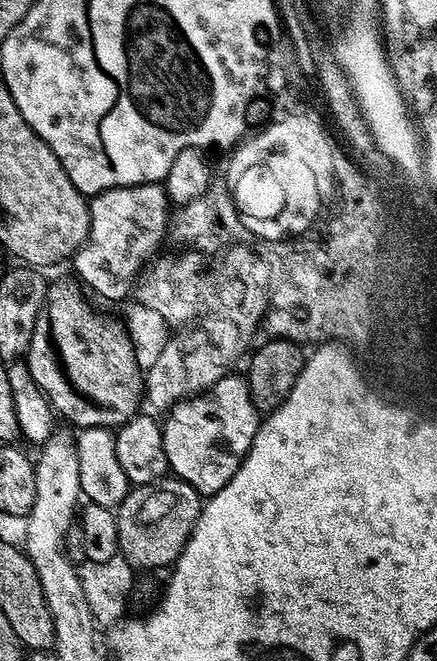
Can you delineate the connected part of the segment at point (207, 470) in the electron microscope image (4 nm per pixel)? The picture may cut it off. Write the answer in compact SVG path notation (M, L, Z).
M229 374L207 392L202 392L199 396L191 396L189 400L181 400L179 404L175 404L167 413L166 419L168 421L163 421L162 427L169 469L179 479L194 486L194 490L199 492L201 497L207 498L213 496L218 490L222 490L222 486L226 486L226 482L234 478L240 463L244 460L244 455L254 442L254 434L260 429L262 416L257 412L250 398L250 386L247 379L243 375Z

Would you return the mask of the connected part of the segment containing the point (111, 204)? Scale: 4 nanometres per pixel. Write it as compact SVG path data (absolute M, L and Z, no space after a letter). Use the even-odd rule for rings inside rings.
M157 182L154 184L135 184L129 188L107 188L104 192L97 192L88 200L88 209L90 210L90 234L88 241L82 245L72 257L70 267L73 268L75 279L81 285L84 285L90 292L91 290L97 292L104 300L124 300L133 295L134 289L137 284L137 279L142 272L144 272L146 265L161 251L160 243L165 242L166 237L169 235L170 227L170 201L167 192L164 190L163 183Z

